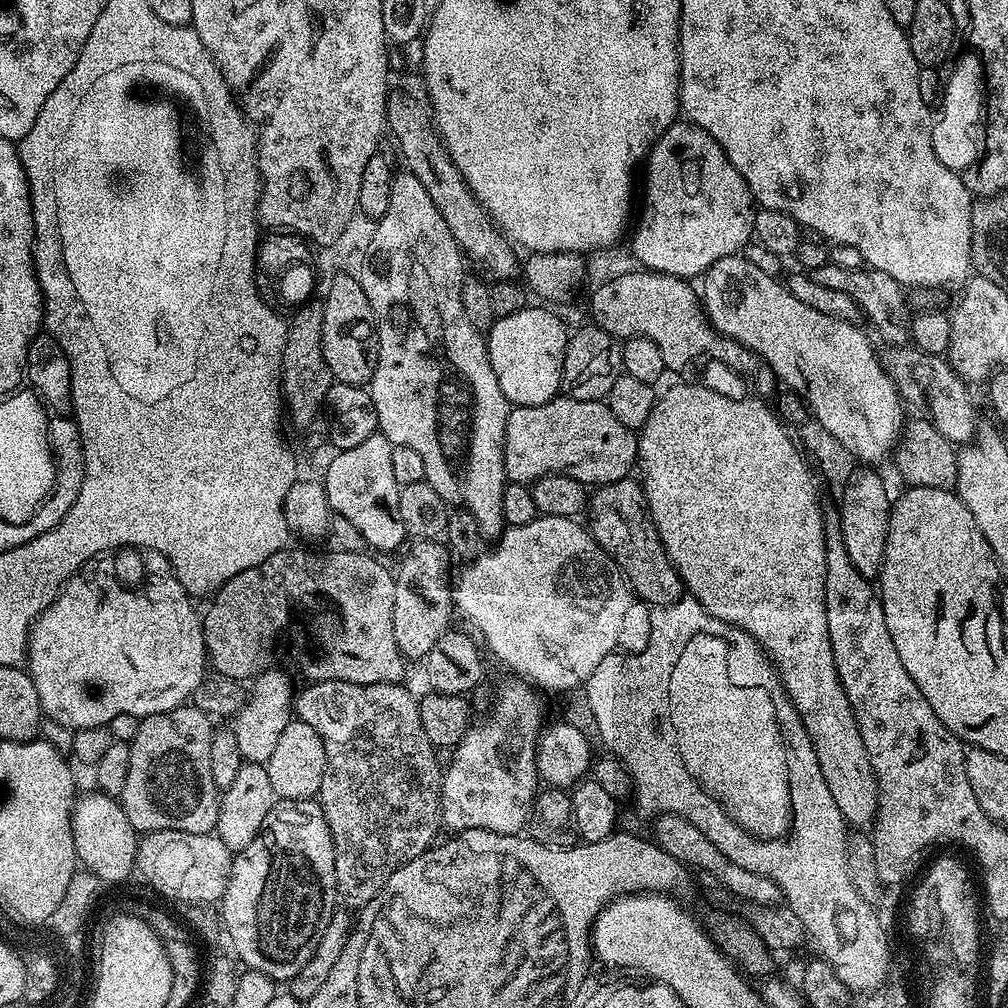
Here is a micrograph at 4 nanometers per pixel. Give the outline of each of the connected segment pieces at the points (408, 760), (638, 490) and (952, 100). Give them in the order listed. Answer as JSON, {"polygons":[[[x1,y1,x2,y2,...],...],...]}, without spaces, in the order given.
{"polygons":[[[318,680,307,685,295,693,294,712,299,720,306,722,306,726,314,726,318,734,328,746,328,761,326,770,322,774,322,786,318,793,318,803,324,812,326,826,330,826,332,845,336,855,336,894,339,903,348,910,365,908,376,895,386,886,390,874,398,870,406,862,421,856,423,852,433,847,437,839,436,831,441,831,440,818,440,782,442,779,442,764,436,761,437,749,433,748,430,738,426,738,426,730,422,730,422,714,420,713,419,699,404,689,403,683,398,684,355,684,354,682,342,682,341,680]],[[625,478,601,484,591,493,586,509,586,527,601,550,620,567,632,591,652,608,670,606,685,595,686,589,671,558,662,546,662,538,648,513,644,485,639,479]],[[967,55,962,57,957,62,956,69,949,76,946,76,946,83,942,88,942,103,939,105,940,112,938,108,938,119,932,125,934,154,938,154,938,162,942,162,942,166,958,173,966,171,971,164,977,164,985,151,986,87,984,65,981,64,978,55]]]}

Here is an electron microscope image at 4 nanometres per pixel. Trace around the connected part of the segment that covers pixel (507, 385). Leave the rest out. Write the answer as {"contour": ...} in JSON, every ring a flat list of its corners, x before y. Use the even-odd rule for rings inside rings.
{"contour":[[525,306,514,314,493,320,491,328,486,332,488,357,490,366,494,366,494,378,498,378,498,386,502,386,502,394,506,394,509,405,517,408,542,406,558,395,564,378,564,355,569,335,569,329,564,329,563,322,544,308]]}

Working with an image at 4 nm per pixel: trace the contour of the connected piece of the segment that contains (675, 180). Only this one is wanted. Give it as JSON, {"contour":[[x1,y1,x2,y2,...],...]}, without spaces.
{"contour":[[691,122,671,124,648,151,642,180,643,176,644,209,640,212,640,225,632,236,632,252,641,269,691,281,692,276,703,277,718,258,737,255,753,239,752,223,757,209,750,190,742,174,738,174,730,158,726,158,722,146,698,125]]}

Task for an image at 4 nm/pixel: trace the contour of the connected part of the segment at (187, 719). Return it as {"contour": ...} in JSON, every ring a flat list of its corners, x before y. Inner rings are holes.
{"contour":[[191,706,141,719,138,734,130,742,130,774,118,798,138,834,158,830,202,834,215,829,220,798,210,774,212,724,213,717]]}

